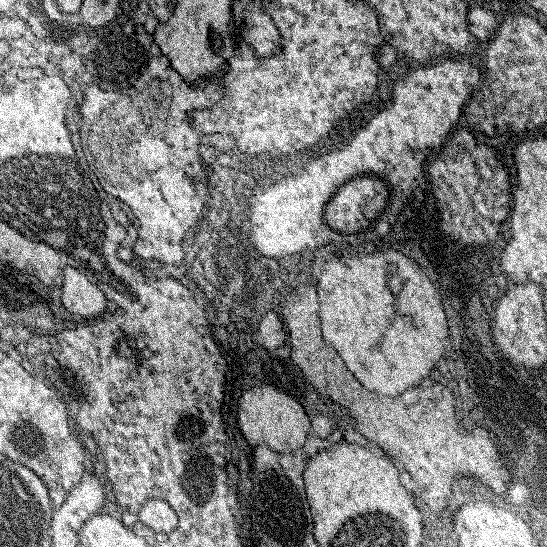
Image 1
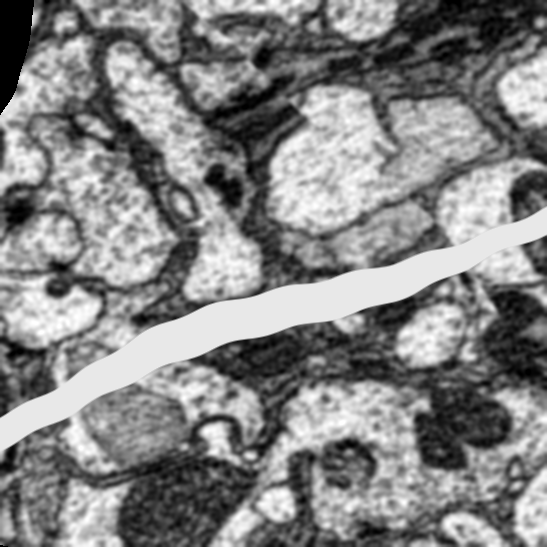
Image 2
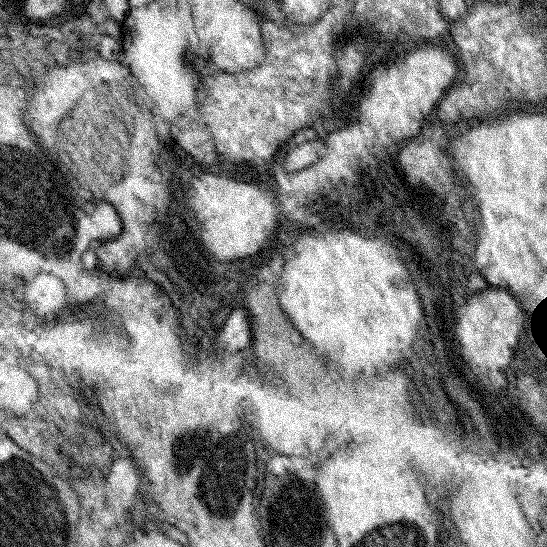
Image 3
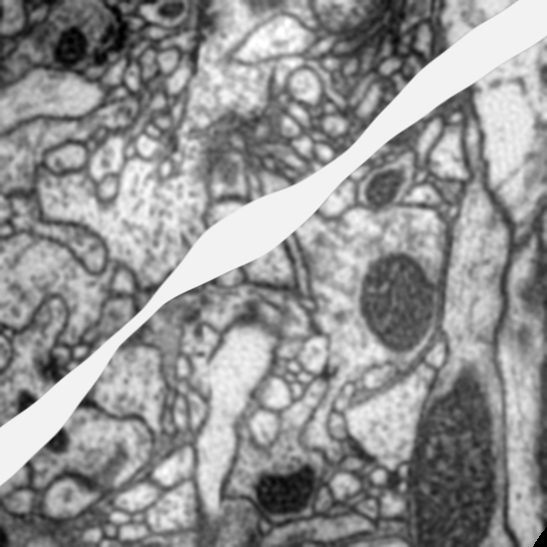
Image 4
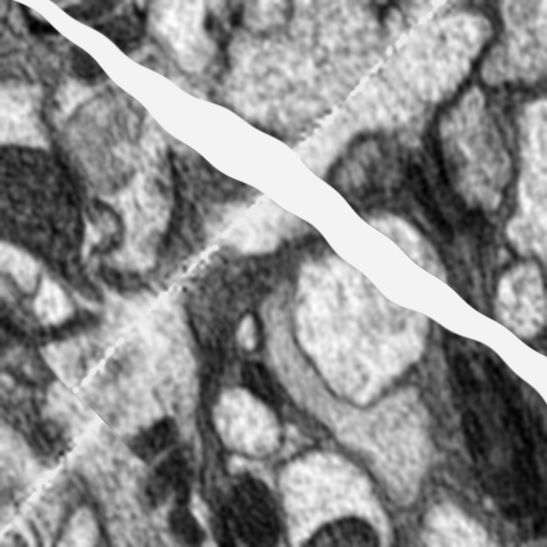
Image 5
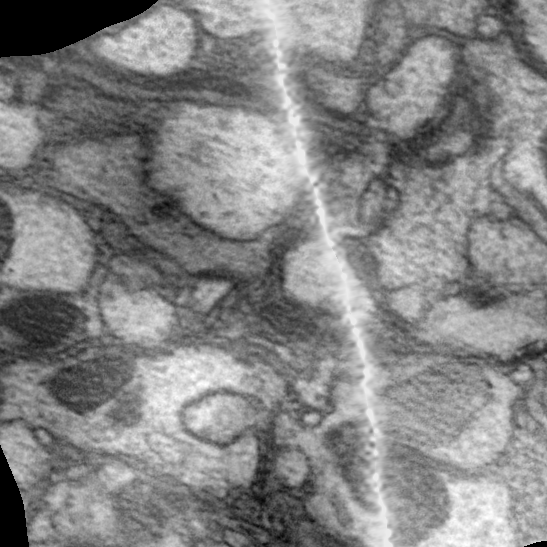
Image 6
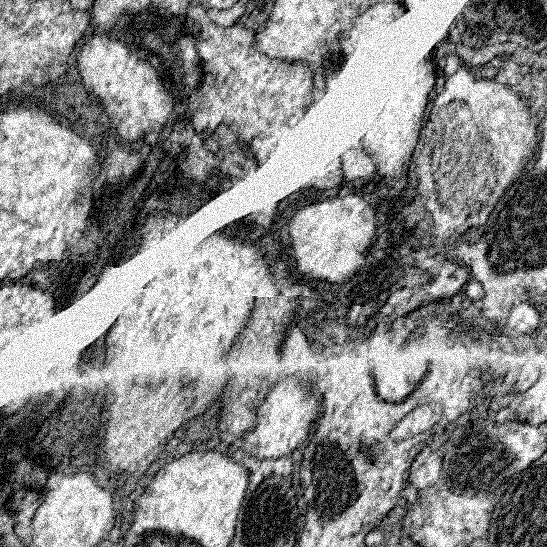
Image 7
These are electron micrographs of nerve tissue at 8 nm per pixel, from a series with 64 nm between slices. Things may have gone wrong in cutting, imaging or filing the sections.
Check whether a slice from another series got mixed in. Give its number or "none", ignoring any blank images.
4

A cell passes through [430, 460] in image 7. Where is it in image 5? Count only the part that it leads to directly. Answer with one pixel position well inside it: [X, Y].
[83, 536]

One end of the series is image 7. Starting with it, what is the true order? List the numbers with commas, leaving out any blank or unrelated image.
7, 6, 3, 2, 5, 1

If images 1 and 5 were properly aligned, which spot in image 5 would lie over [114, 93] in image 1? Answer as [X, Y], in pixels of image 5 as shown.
[92, 93]

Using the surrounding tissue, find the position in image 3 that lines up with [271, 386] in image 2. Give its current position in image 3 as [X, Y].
[163, 264]

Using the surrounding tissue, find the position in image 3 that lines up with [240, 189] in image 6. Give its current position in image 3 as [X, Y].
[325, 282]

